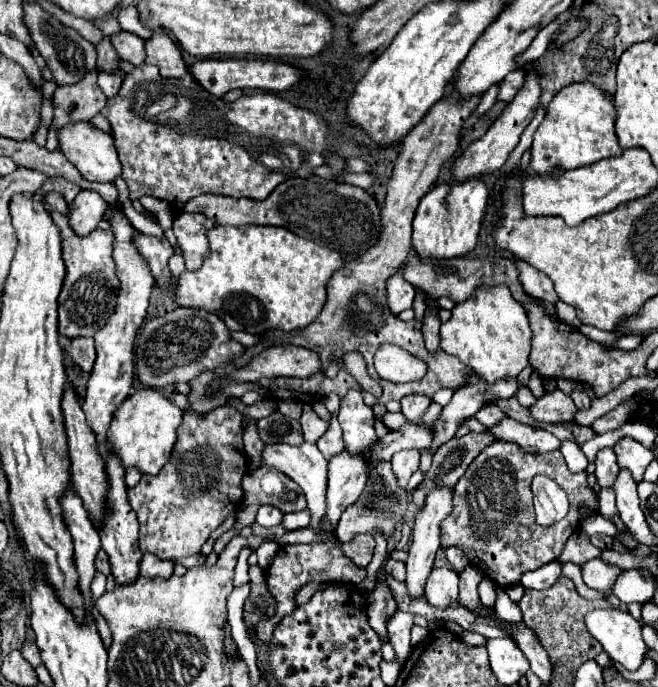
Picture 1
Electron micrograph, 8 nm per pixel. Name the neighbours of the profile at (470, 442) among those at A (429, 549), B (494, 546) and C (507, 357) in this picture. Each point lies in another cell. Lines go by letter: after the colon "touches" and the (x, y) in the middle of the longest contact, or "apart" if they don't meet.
A: touches (439, 484)
B: touches (473, 461)
C: apart

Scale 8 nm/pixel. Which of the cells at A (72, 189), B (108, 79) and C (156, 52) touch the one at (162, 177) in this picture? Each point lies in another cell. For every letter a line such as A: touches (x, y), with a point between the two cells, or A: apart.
A: apart
B: touches (119, 89)
C: touches (161, 75)

